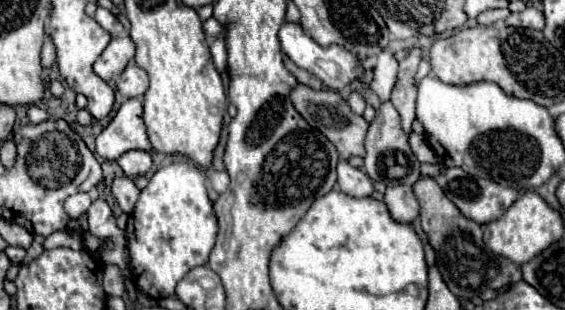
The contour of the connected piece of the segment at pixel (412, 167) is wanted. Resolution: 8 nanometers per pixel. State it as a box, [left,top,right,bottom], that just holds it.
[363,101,421,185]

